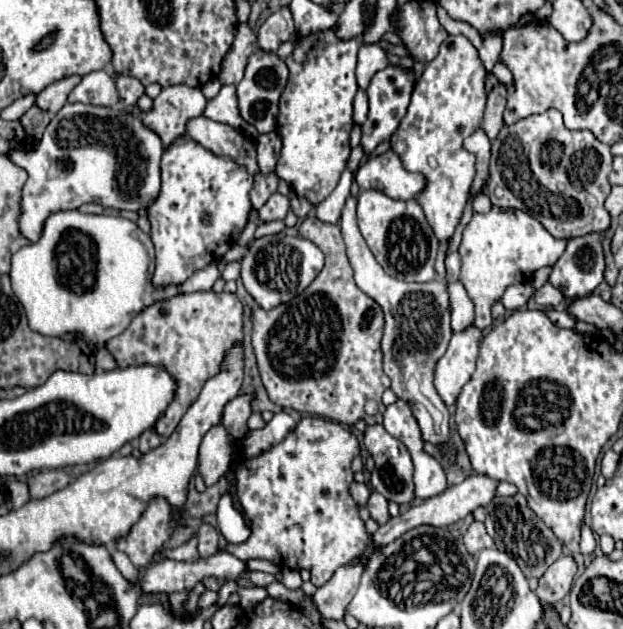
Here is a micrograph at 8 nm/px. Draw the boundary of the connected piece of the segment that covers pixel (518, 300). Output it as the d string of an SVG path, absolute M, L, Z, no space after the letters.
M516 283L504 291L500 301L508 311L514 311L514 309L524 307L528 303L528 299L532 297L532 293L534 293L534 289L528 283Z

